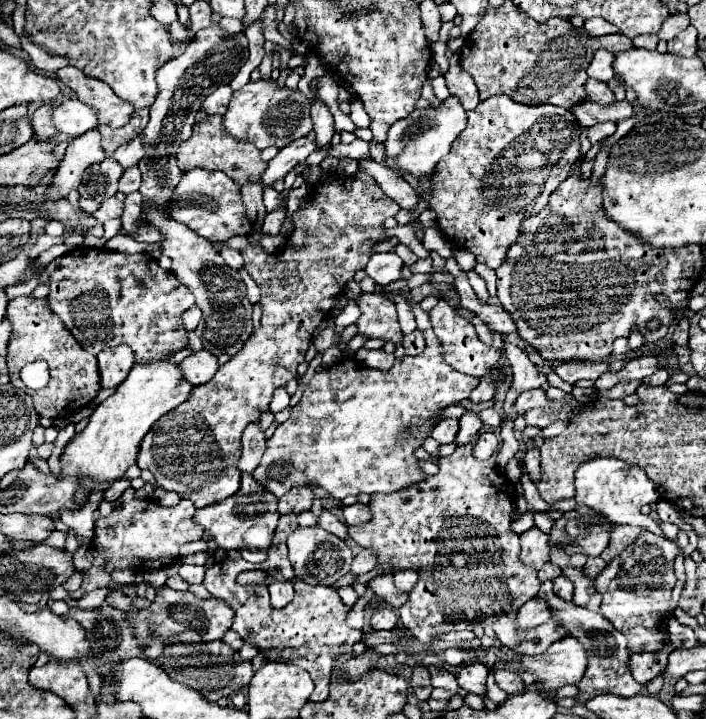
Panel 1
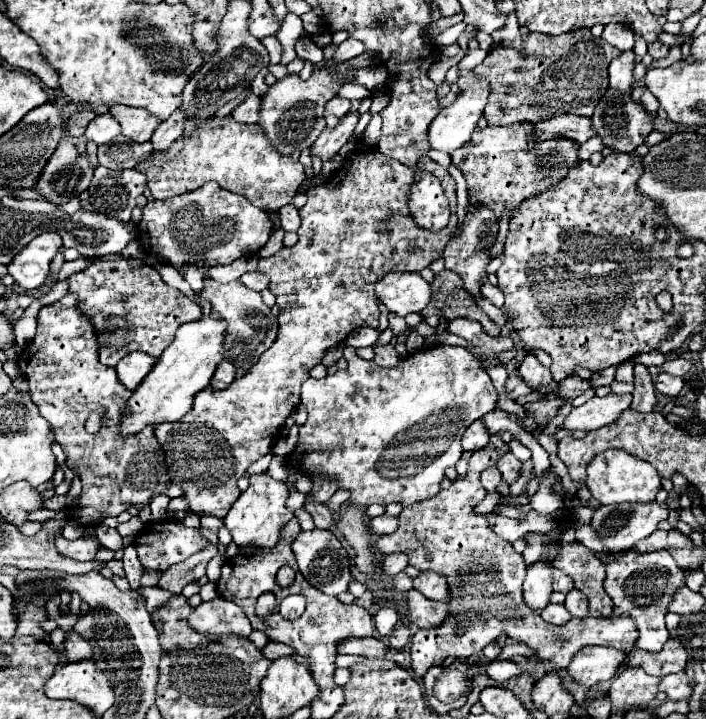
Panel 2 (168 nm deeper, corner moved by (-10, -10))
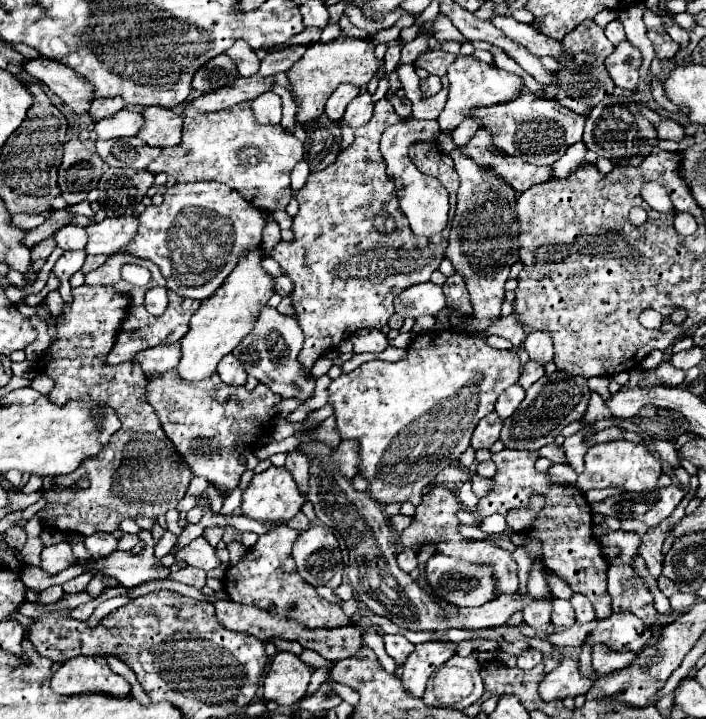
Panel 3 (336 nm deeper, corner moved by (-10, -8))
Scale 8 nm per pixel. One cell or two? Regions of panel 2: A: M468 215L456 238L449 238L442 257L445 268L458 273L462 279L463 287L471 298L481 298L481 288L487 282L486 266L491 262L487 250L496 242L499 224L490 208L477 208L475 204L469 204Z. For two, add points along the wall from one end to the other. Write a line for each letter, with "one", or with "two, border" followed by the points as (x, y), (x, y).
A: one

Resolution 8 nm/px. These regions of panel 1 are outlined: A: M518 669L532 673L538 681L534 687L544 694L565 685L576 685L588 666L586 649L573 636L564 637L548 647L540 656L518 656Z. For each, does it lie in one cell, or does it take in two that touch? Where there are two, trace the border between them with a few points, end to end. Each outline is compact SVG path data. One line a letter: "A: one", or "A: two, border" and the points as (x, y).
A: one

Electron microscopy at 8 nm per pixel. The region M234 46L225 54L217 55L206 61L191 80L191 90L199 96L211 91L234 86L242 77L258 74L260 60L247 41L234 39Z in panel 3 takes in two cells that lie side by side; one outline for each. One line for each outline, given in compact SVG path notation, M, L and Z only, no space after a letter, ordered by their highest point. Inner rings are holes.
M234 39L234 42L234 46L227 49L225 55L235 61L240 76L248 78L258 74L261 61L256 57L255 51L249 47L247 41Z
M220 54L206 61L191 80L191 90L199 96L211 91L234 86L240 78L235 61L228 55Z

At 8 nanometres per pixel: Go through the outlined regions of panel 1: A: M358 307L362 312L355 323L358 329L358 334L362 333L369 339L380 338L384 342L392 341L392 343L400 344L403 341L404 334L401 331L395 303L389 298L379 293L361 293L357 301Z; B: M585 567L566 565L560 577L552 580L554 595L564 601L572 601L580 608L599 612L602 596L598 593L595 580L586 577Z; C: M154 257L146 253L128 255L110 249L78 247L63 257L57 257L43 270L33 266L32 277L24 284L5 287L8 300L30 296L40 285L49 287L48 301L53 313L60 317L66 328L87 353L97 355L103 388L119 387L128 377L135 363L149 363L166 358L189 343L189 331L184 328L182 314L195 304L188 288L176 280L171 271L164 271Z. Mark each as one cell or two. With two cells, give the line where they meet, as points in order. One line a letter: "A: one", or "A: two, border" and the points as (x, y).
A: one
B: two, border (561, 575), (563, 574), (574, 587), (572, 600)
C: two, border (97, 355), (105, 349), (125, 343), (133, 351), (136, 362)

